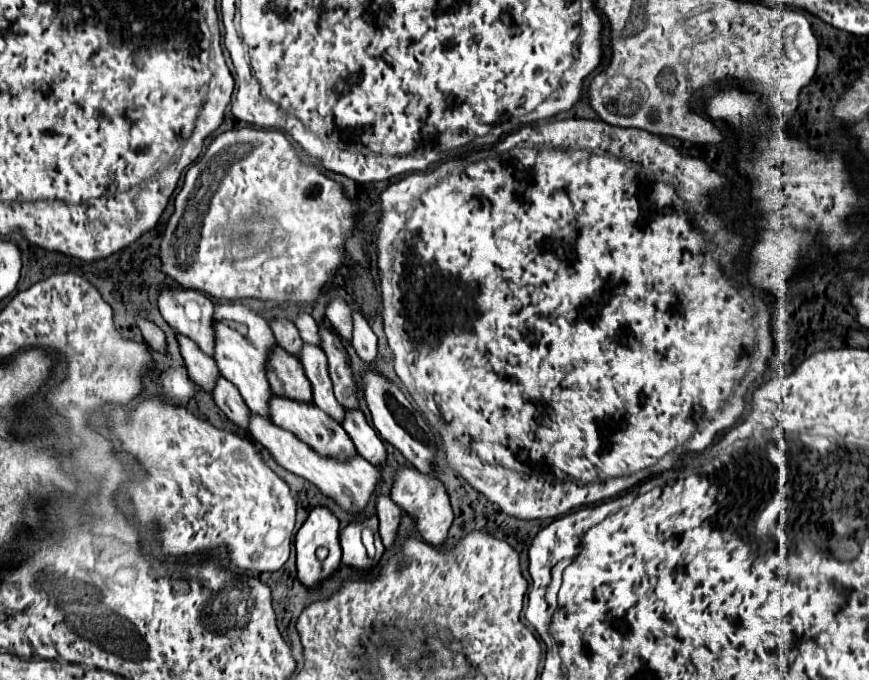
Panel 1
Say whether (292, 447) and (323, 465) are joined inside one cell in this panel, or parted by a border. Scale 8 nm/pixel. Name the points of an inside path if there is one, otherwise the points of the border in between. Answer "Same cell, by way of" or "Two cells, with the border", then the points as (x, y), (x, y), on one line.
Same cell, by way of (308, 459)

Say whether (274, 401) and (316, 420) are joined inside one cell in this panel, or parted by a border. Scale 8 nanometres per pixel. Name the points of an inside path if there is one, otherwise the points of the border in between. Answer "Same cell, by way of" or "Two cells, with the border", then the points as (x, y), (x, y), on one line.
Same cell, by way of (295, 409)

